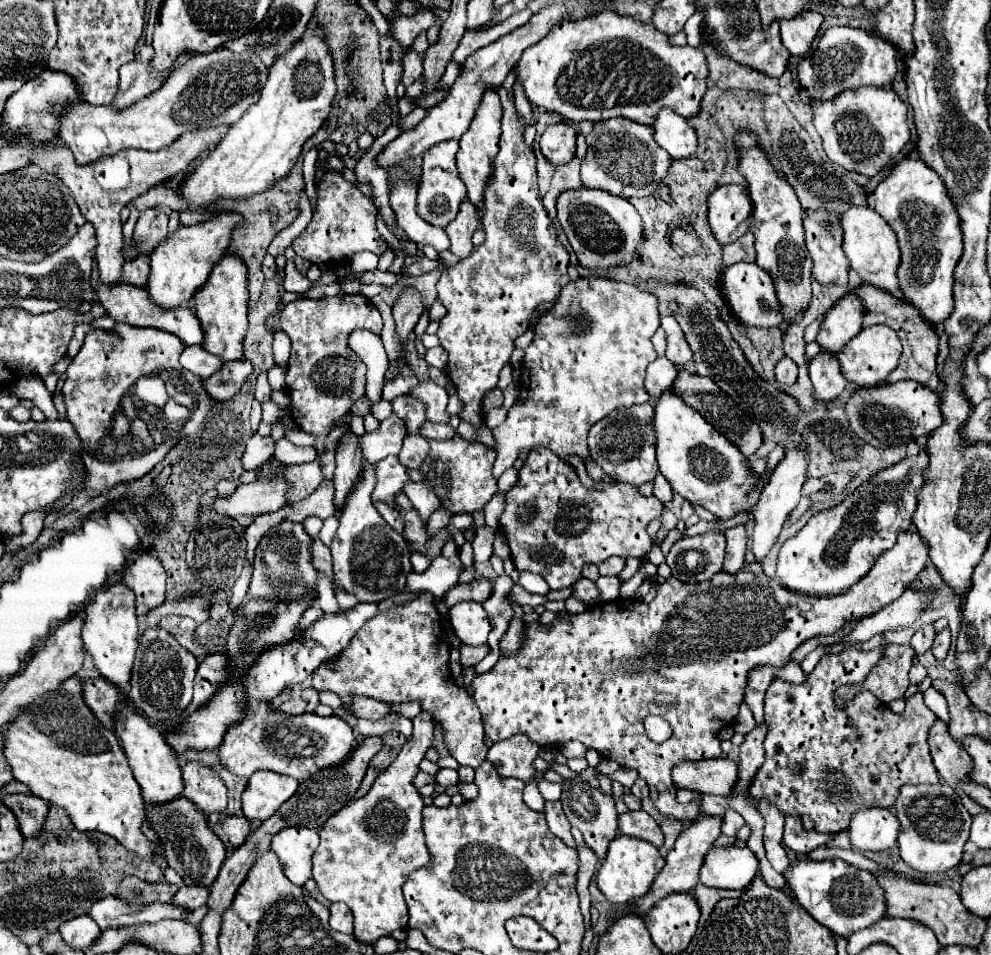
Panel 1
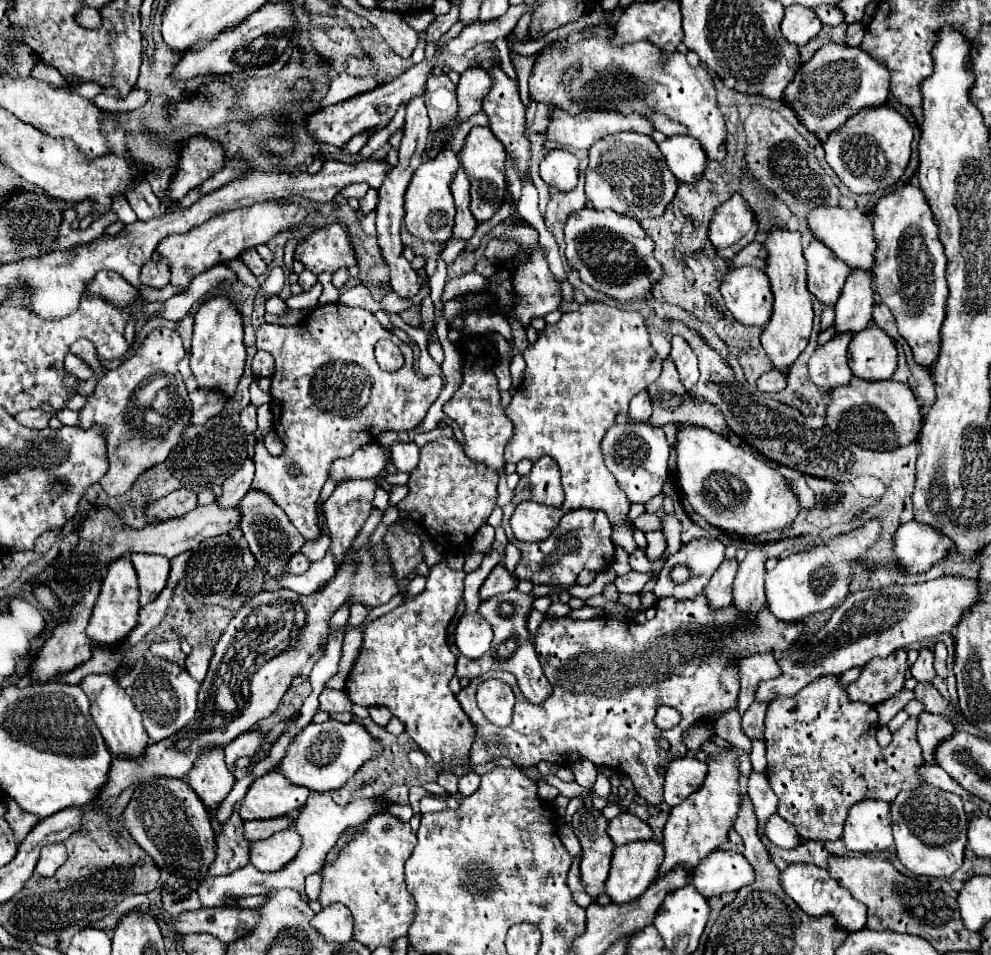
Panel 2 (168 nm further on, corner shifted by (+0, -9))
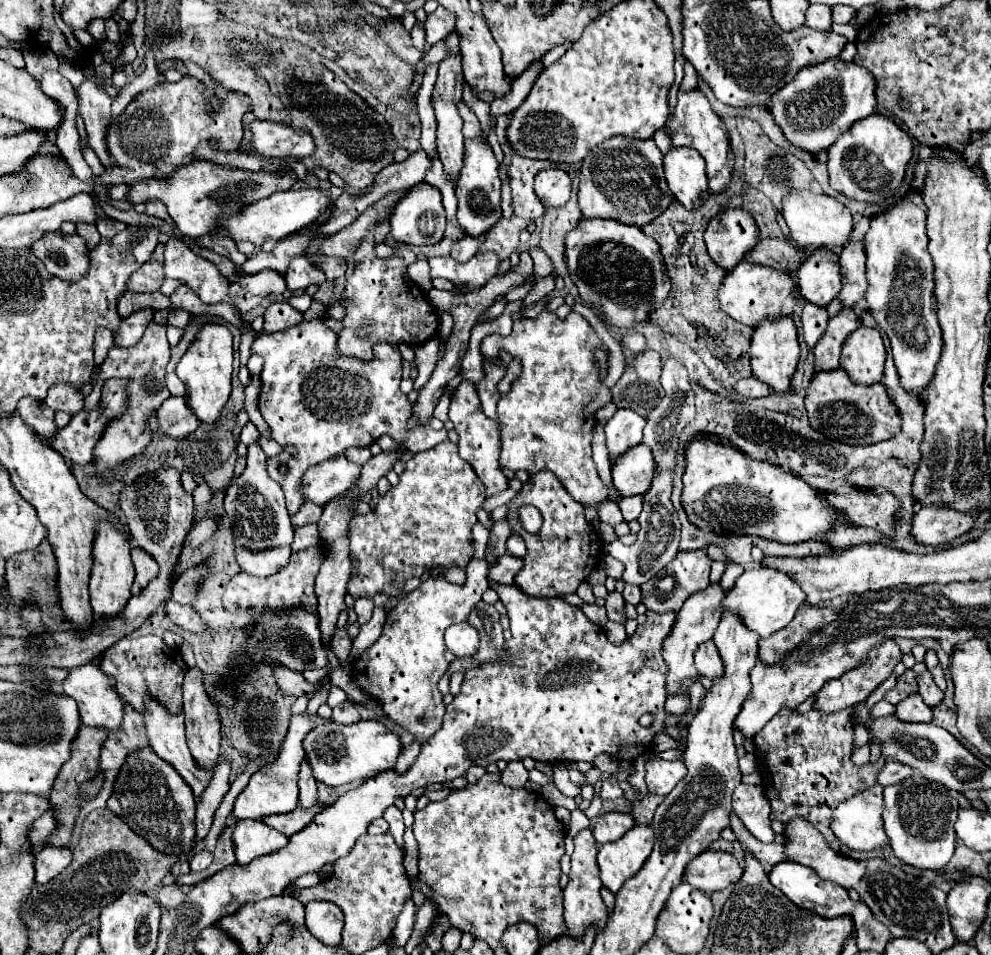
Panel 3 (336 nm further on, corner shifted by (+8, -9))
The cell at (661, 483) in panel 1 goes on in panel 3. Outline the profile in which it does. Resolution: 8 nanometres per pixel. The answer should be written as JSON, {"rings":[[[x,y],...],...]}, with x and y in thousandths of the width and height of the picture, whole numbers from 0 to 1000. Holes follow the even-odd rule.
{"rings":[[[637,519],[637,521],[627,521],[625,524],[625,532],[627,532],[627,538],[629,542],[635,547],[635,545],[643,545],[645,538],[647,538],[647,519]]]}

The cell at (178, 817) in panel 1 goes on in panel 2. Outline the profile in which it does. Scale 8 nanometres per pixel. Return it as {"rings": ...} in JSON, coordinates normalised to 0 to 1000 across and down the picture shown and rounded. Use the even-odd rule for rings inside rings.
{"rings":[[[156,815],[156,819],[144,819],[136,825],[124,859],[136,882],[154,898],[156,907],[189,924],[209,917],[217,901],[217,869],[213,867],[211,848],[197,836],[187,817]]]}

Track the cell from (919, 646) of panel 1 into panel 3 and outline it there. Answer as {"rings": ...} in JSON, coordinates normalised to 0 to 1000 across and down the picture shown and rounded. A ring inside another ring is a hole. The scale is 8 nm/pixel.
{"rings":[[[925,693],[921,697],[921,704],[923,704],[923,710],[925,710],[925,716],[927,716],[927,727],[931,731],[931,735],[937,739],[937,741],[943,741],[952,735],[952,725],[943,718],[937,702],[933,699],[933,693]]]}

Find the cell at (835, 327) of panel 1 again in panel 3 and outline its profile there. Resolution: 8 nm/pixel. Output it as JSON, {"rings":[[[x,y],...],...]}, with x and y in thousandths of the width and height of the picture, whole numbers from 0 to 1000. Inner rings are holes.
{"rings":[[[857,251],[855,258],[851,258],[847,266],[849,276],[849,289],[851,289],[851,302],[847,306],[847,314],[851,320],[861,323],[863,316],[867,316],[873,310],[875,304],[875,291],[873,291],[873,253]]]}

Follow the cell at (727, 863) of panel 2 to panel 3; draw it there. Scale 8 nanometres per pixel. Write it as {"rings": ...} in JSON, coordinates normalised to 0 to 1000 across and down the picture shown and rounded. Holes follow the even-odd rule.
{"rings":[[[715,888],[693,905],[689,921],[703,932],[709,932],[711,936],[719,936],[744,924],[748,915],[750,909],[740,894]]]}

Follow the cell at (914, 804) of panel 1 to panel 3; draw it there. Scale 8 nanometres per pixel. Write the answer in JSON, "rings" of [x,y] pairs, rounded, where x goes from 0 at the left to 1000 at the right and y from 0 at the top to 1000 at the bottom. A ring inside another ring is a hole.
{"rings":[[[927,810],[913,815],[907,821],[895,823],[891,827],[893,848],[893,871],[899,880],[901,894],[913,905],[950,911],[962,896],[964,890],[964,857],[966,857],[966,838],[964,834],[946,819],[939,819]]]}

